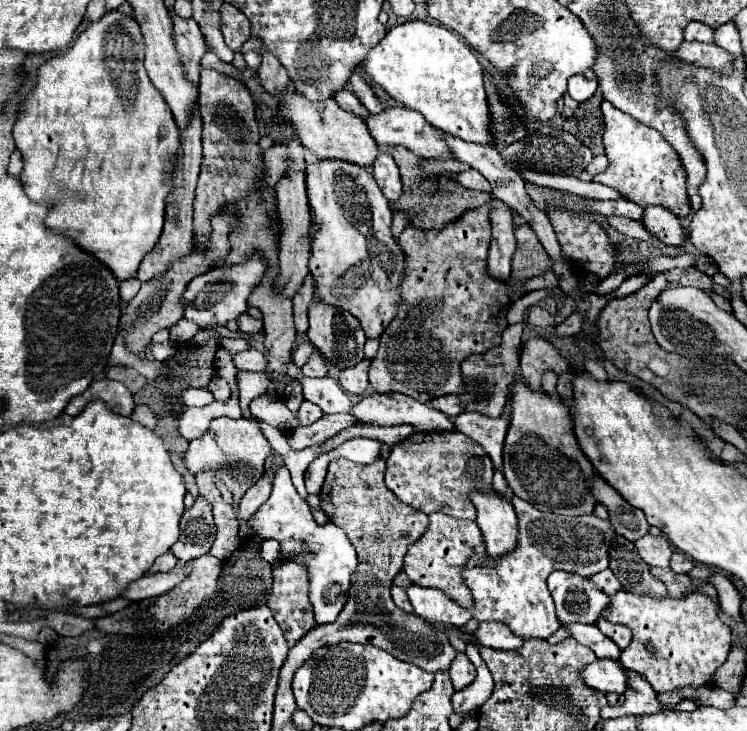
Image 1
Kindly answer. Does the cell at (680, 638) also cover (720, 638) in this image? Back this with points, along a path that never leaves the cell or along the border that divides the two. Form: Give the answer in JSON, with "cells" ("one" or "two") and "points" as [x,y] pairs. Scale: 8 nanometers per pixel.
{"cells":"one","points":[[701,647]]}

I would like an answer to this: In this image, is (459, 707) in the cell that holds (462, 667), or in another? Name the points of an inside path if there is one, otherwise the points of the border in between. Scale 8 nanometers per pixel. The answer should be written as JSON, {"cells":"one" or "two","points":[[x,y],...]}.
{"cells":"two","points":[[455,690],[463,690],[476,677],[475,664],[469,660],[465,652]]}

